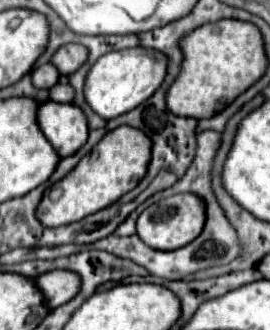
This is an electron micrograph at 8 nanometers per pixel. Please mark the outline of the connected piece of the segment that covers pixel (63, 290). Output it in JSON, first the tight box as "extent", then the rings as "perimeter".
{"extent":[37,270,81,308],"perimeter":[[[53,270],[37,278],[37,286],[45,294],[45,304],[57,308],[69,302],[81,290],[81,278],[73,270]]]}

